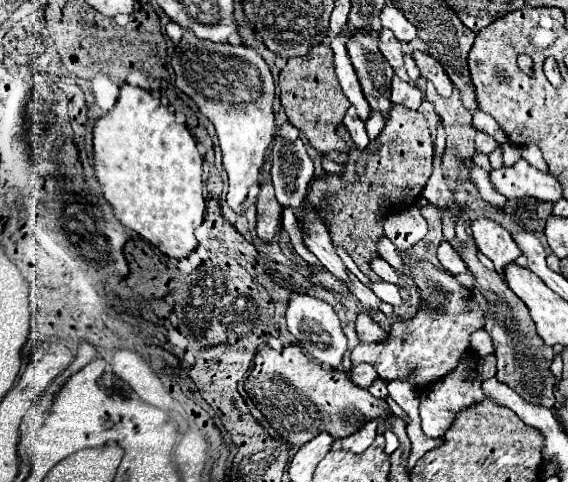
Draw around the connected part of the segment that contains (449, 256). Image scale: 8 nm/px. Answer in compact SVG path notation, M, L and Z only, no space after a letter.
M446 240L438 246L438 260L440 260L440 264L442 264L448 272L452 272L454 276L456 276L456 274L464 274L464 272L468 272L466 264L460 260L458 252L456 252Z

